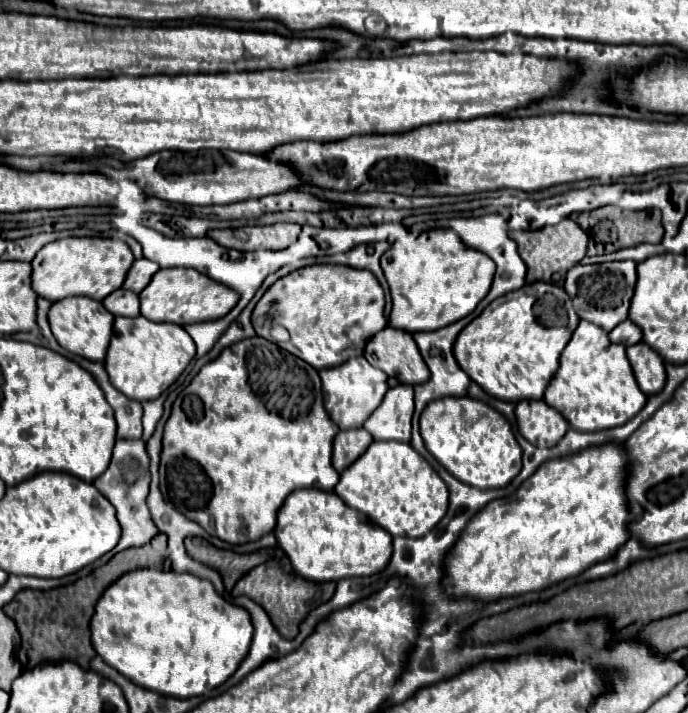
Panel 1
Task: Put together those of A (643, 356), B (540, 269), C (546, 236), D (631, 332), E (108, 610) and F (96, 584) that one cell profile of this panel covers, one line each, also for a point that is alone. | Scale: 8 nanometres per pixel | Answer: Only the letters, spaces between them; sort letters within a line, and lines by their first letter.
A
B C
D
E
F

